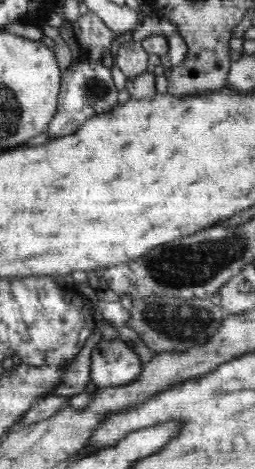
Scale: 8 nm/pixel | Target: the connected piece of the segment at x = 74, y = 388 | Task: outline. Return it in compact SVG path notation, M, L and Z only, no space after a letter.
M98 331L91 333L79 354L75 356L71 364L65 367L61 384L55 386L50 394L74 396L84 392L90 381L91 353L98 341L101 340L101 334Z

